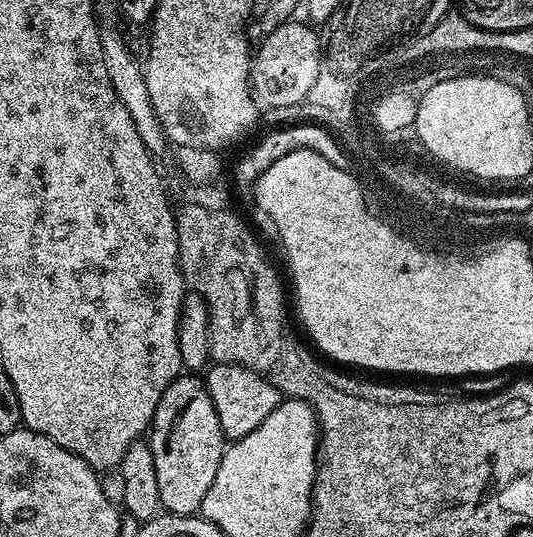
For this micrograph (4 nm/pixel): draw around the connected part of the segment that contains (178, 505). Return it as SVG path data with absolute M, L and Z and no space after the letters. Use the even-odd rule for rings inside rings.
M182 374L167 386L167 390L163 390L163 398L159 398L159 406L147 433L147 443L155 458L162 509L175 516L200 513L203 498L207 498L207 490L211 490L211 482L215 482L219 462L227 447L219 426L219 414L215 414L205 381L193 376L196 375Z

